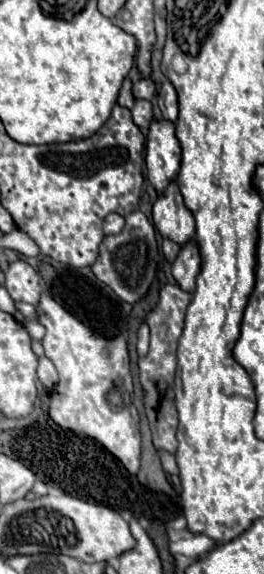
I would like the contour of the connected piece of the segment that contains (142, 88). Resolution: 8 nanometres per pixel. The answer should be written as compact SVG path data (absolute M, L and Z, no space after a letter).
M141 79L133 83L133 95L135 99L151 99L155 93L155 83L151 79Z

